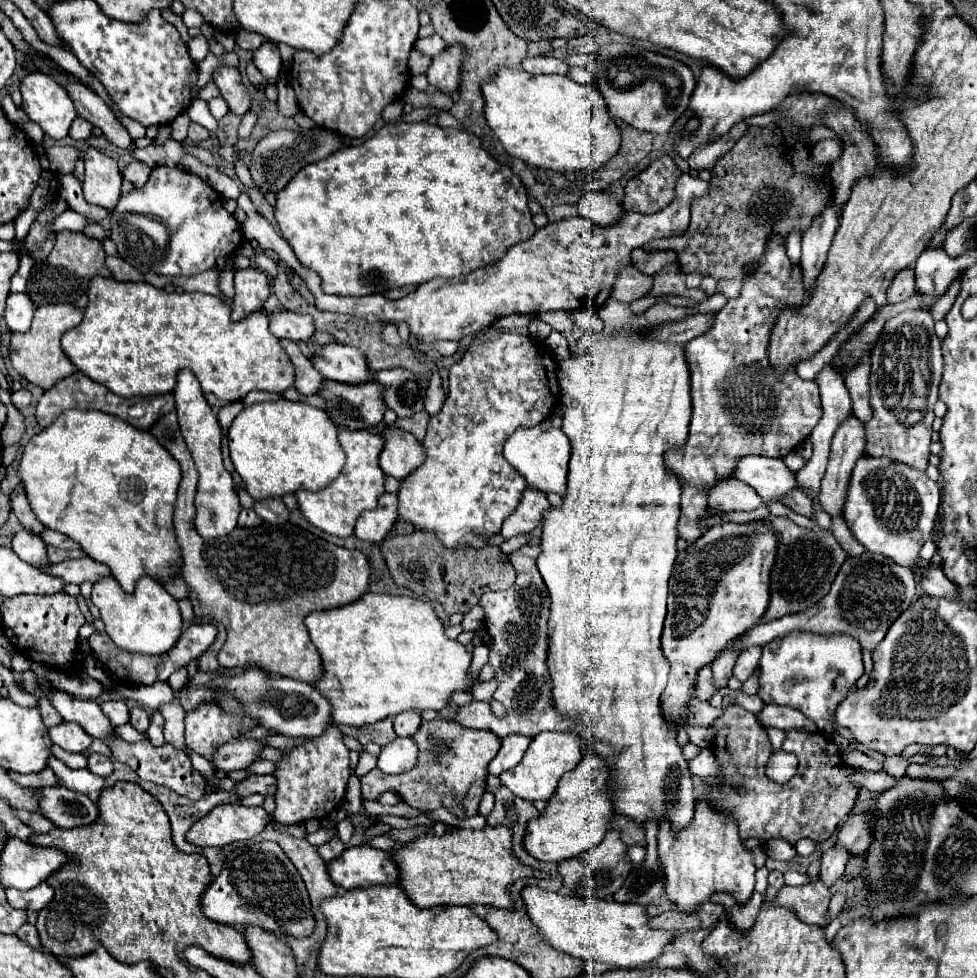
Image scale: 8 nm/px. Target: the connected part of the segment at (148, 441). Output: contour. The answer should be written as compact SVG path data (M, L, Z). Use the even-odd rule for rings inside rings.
M67 410L27 442L17 474L35 518L45 528L79 542L93 560L107 564L125 592L133 592L141 576L169 580L173 578L173 566L183 564L173 532L173 504L181 482L181 468L151 432L129 426L99 410Z

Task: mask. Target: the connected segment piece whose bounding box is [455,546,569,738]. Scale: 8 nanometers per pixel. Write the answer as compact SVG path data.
M523 546L521 550L513 552L509 560L517 572L515 584L503 592L487 592L479 600L479 606L485 612L487 634L493 640L489 648L489 664L493 666L495 680L499 684L493 698L505 706L505 716L497 718L487 702L471 702L467 706L461 706L455 716L455 720L463 728L493 730L499 738L505 738L509 734L535 738L545 730L569 730L569 722L565 722L565 718L557 718L557 710L553 710L551 706L549 674L543 668L547 658L549 594L545 590L543 578L537 572L537 556L539 546Z

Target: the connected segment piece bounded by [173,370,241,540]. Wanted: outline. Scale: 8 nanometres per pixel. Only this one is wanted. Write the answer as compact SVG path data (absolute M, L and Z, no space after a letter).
M181 370L177 374L177 386L173 390L173 398L175 398L175 412L179 418L181 434L187 442L187 448L189 448L189 452L195 460L195 468L199 472L197 494L195 494L195 510L197 510L195 530L205 540L225 536L237 526L241 504L239 504L239 496L233 488L231 474L223 468L221 428L219 428L217 416L215 416L213 408L207 404L197 378L189 370Z

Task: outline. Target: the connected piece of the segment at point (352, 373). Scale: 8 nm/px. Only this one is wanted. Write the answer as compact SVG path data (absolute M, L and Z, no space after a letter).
M337 342L319 346L311 362L323 378L333 378L337 382L365 382L369 378L365 356L353 346Z

